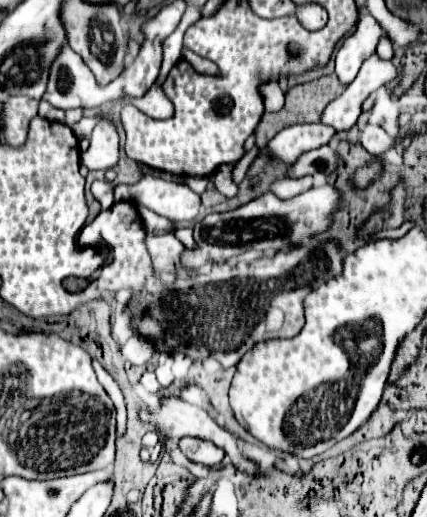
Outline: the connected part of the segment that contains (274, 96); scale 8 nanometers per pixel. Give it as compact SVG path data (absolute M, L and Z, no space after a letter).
M270 81L262 87L262 95L264 95L264 107L266 111L278 111L284 105L284 93L280 89L280 85L276 81Z

